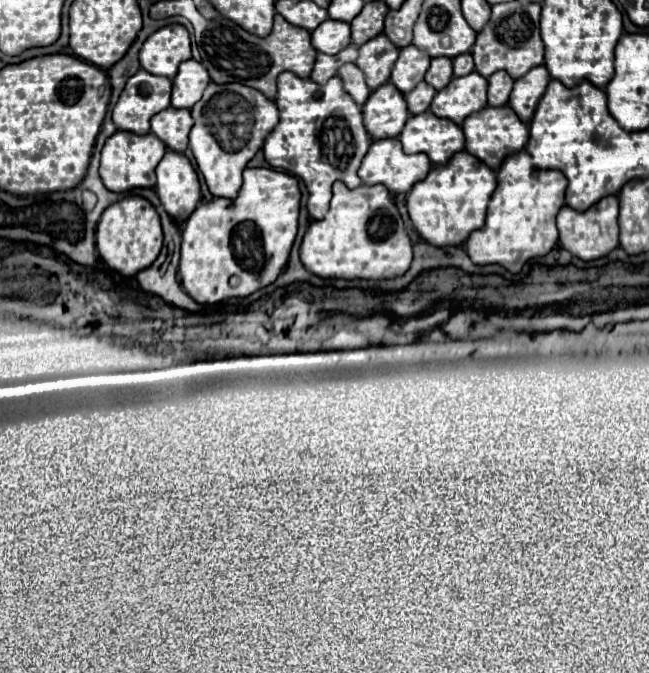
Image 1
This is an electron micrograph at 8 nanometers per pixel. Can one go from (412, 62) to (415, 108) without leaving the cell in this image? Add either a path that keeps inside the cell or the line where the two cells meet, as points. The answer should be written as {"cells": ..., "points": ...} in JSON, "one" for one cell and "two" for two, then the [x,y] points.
{"cells":"two","points":[[404,95],[408,94],[408,92],[411,92],[420,82],[424,81]]}

